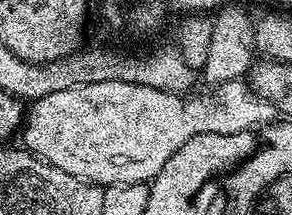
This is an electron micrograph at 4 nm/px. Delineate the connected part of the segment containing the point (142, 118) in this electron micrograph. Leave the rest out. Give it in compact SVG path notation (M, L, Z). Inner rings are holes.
M104 80L100 84L64 88L64 92L52 92L29 107L20 130L25 149L48 164L68 172L72 176L92 182L96 186L107 187L116 184L149 183L168 164L168 156L180 148L192 136L201 134L231 134L245 130L257 130L275 121L274 105L264 100L250 89L245 81L220 82L213 87L214 94L194 94L183 97L181 93L160 88L148 88L135 82Z

